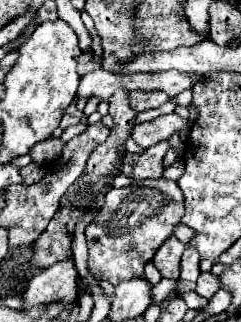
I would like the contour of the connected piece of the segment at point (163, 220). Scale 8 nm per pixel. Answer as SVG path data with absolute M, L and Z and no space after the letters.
M167 178L157 180L133 180L125 188L111 188L105 194L105 206L85 228L89 246L87 268L101 282L107 280L113 286L145 276L145 264L155 256L157 248L173 236L177 224L185 214L183 192L177 182Z

